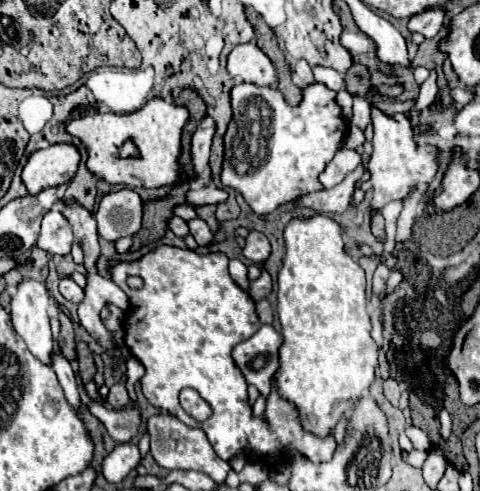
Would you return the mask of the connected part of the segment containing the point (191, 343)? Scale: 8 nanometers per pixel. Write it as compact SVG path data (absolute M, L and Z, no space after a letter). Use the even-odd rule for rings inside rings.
M163 244L139 260L115 260L107 266L111 280L129 296L131 310L123 318L125 346L145 366L145 376L141 378L143 396L151 406L169 412L183 424L197 426L195 418L181 408L177 396L183 388L199 390L201 398L213 408L213 414L199 426L221 460L231 460L239 452L253 450L253 458L267 456L271 464L285 462L287 446L299 450L315 464L331 460L337 446L335 438L317 438L303 432L295 406L279 400L273 380L265 420L253 418L247 404L247 382L231 360L231 348L257 332L261 322L257 314L253 316L253 298L231 280L227 264L229 258L223 252L199 254L189 248ZM131 274L143 278L141 290L131 290L125 284L125 278Z

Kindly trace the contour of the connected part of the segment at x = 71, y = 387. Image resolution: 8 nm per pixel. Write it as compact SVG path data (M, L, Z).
M57 344L55 350L53 350L53 360L51 360L51 368L55 370L57 378L59 378L59 384L65 392L65 398L67 402L73 406L73 408L79 408L81 402L79 402L79 392L77 392L77 384L75 384L75 372L69 364L69 360L61 354L61 346Z

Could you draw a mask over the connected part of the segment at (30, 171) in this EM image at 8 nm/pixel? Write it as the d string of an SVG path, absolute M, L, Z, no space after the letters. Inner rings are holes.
M53 144L43 150L35 150L21 172L21 182L29 194L67 184L75 176L79 160L81 156L71 144Z

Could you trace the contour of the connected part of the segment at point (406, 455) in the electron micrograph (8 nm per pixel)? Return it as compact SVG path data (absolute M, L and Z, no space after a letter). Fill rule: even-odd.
M401 450L401 456L403 456L403 460L405 460L407 464L421 468L423 462L425 462L425 458L427 458L427 452L419 452L419 450L409 450L409 452L407 452L407 450Z

